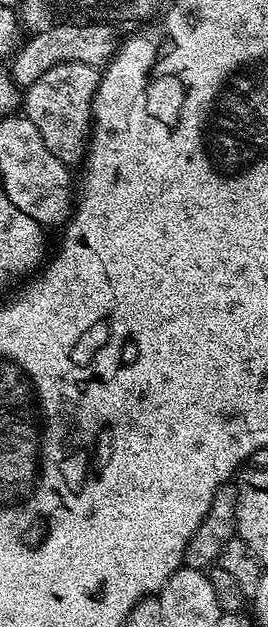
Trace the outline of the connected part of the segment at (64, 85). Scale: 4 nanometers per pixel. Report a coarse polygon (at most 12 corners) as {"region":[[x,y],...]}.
{"region":[[46,69],[22,114],[65,165],[83,160],[101,72]]}

